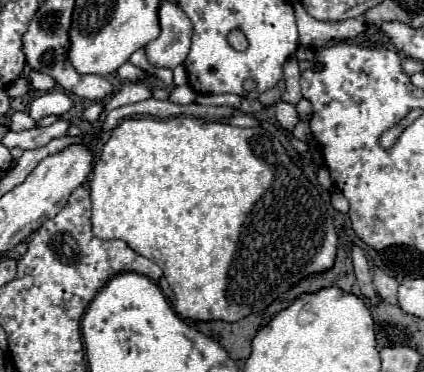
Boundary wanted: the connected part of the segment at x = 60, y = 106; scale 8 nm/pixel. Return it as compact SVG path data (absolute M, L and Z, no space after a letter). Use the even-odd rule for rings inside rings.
M51 90L51 92L45 92L43 96L35 98L31 102L31 110L29 110L29 116L33 120L41 120L45 116L61 116L65 112L69 112L73 108L73 100L63 92L63 90Z

